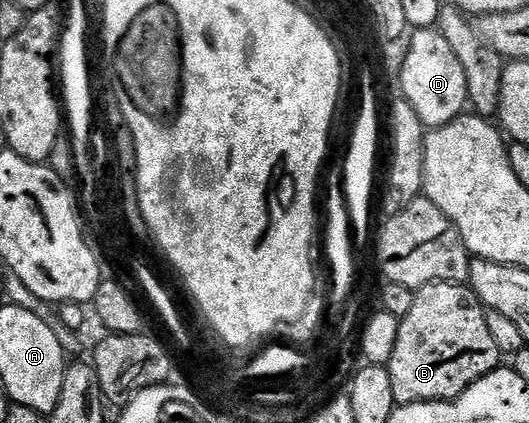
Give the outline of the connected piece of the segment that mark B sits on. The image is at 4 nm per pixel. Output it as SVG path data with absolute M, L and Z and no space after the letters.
M431 283L415 288L414 305L400 319L398 342L390 364L392 388L397 406L419 403L447 403L456 399L474 381L493 374L502 362L498 345L490 333L488 311L472 288L462 283Z

